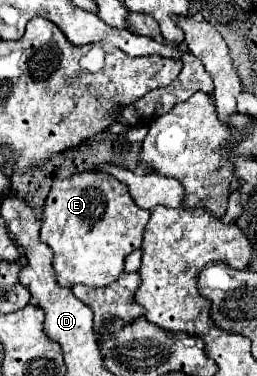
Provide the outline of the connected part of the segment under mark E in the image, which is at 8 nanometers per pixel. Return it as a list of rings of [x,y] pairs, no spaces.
[[[84,171],[66,179],[56,179],[44,205],[40,239],[54,251],[52,267],[56,271],[58,285],[72,287],[76,283],[88,287],[106,287],[124,273],[124,257],[142,247],[144,231],[150,219],[150,211],[136,207],[126,185],[108,173]]]

